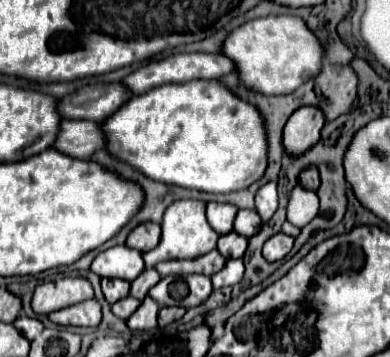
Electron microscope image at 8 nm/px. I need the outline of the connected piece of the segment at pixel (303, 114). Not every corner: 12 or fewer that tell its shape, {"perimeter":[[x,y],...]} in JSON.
{"perimeter":[[317,107],[297,109],[285,125],[285,151],[301,155],[325,123]]}

